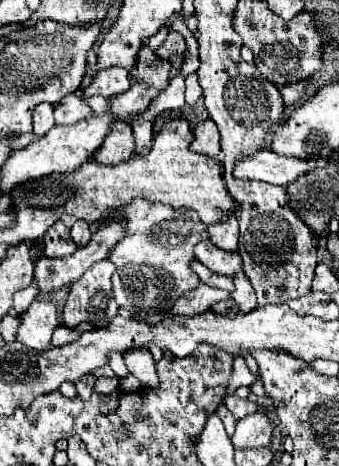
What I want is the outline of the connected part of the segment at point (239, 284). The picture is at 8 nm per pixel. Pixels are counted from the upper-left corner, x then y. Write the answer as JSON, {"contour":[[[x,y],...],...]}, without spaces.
{"contour":[[[234,273],[234,293],[232,293],[232,299],[238,303],[240,307],[240,313],[250,313],[252,309],[256,309],[256,293],[248,281],[248,277],[244,273]]]}

